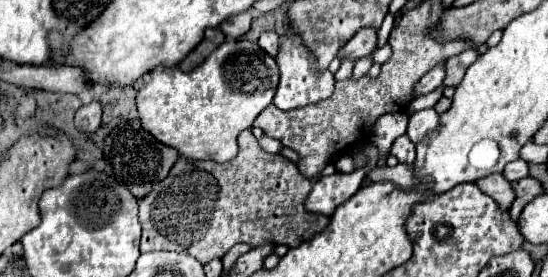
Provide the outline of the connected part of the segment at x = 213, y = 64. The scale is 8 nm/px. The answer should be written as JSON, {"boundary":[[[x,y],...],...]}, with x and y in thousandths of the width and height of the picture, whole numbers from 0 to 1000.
{"boundary":[[[409,148],[398,177],[376,206],[372,227],[365,227],[358,249],[347,264],[328,256],[325,242],[285,242],[274,264],[274,292],[255,314],[248,343],[248,386],[252,386],[252,422],[263,466],[270,480],[296,509],[307,531],[318,531],[328,560],[343,574],[387,574],[394,588],[412,588],[427,574],[434,552],[434,516],[431,495],[438,473],[449,458],[460,458],[460,437],[474,401],[482,401],[504,336],[507,314],[507,235],[504,220],[474,177],[471,155],[460,148]]]}

